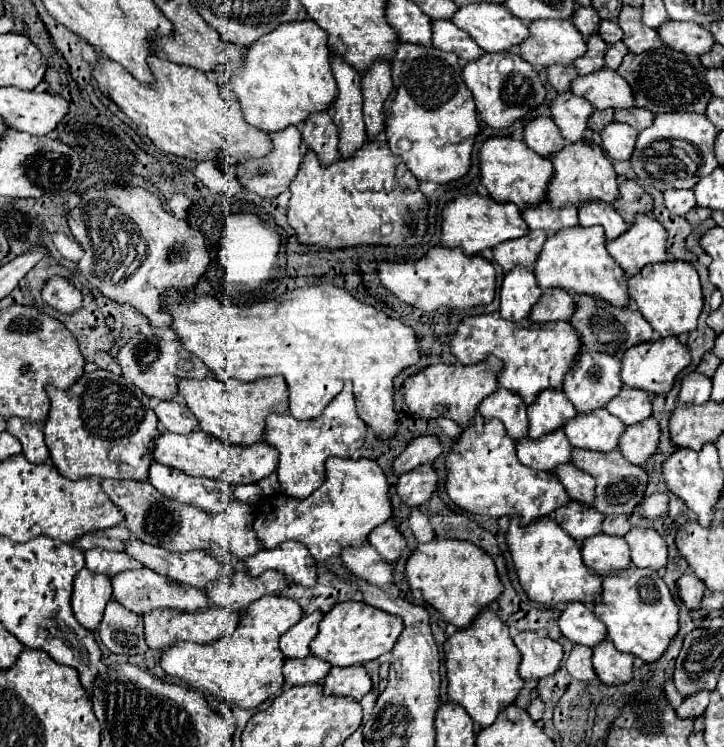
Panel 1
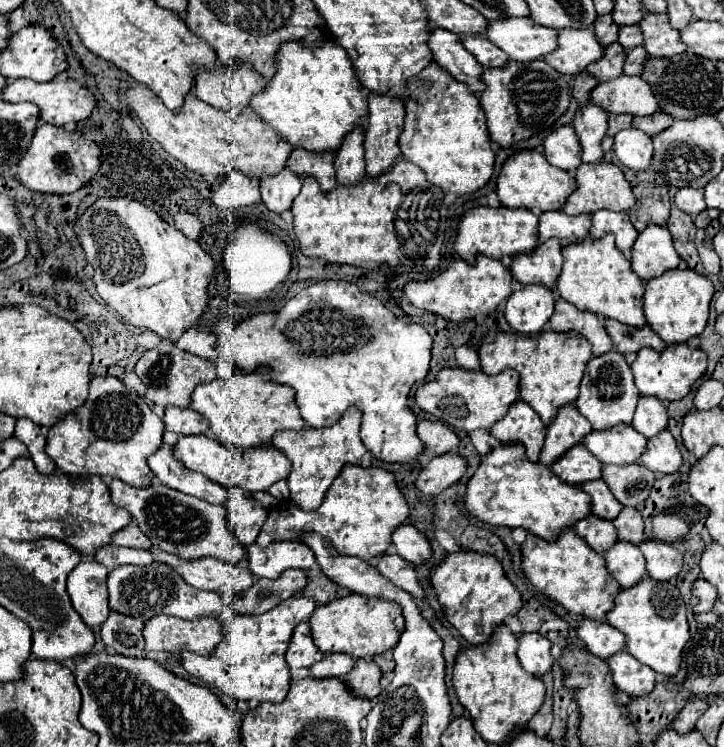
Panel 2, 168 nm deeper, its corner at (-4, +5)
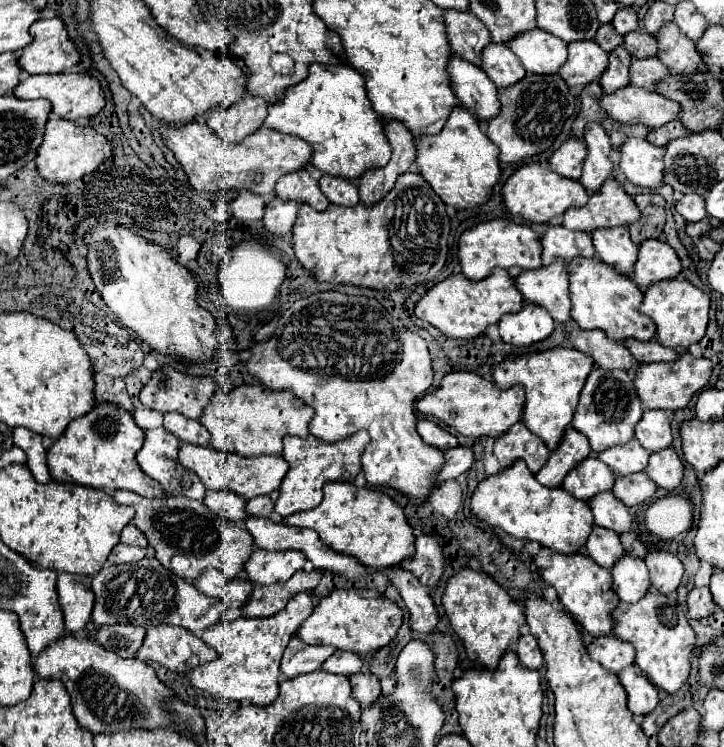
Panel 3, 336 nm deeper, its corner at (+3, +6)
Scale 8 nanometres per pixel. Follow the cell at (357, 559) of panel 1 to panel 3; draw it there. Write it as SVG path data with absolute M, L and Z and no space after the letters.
M392 567L390 571L390 581L400 591L400 597L410 611L410 627L414 631L432 633L438 623L438 613L430 597L430 589L426 589L410 571L402 567Z

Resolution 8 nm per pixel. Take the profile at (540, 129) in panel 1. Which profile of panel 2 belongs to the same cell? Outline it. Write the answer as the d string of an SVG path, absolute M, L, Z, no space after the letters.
M561 126L545 138L545 158L561 170L577 170L581 166L581 144L573 126Z

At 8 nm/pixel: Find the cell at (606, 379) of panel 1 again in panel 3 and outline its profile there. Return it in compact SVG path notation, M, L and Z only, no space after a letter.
M594 365L590 371L590 377L586 379L586 385L580 393L580 403L574 413L572 427L578 429L582 435L588 437L592 451L604 451L614 445L622 445L634 437L634 425L642 417L642 403L636 395L634 381L628 377L624 369L602 369L600 365Z

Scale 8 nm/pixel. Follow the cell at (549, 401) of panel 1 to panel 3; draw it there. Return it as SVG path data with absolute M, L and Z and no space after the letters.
M574 427L566 429L566 437L562 437L562 445L550 453L546 465L536 473L538 483L546 487L560 487L564 475L574 469L582 459L590 455L590 443L582 433L578 433Z

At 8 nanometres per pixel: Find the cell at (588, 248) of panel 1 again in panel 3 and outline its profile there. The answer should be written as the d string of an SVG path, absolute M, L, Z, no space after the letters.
M574 257L574 261L568 263L568 277L572 301L570 315L582 329L602 329L614 341L622 341L628 337L648 341L654 337L656 327L652 319L638 311L638 305L642 303L642 291L628 275L618 273L604 261Z

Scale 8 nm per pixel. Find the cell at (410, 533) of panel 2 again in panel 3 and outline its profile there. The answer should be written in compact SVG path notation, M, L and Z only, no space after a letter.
M420 535L414 541L414 555L402 561L400 565L408 571L412 571L422 585L434 589L440 581L442 569L444 569L444 555L440 545L432 535Z

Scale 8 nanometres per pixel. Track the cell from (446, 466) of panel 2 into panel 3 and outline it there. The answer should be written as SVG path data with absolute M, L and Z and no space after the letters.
M454 447L450 451L444 451L444 465L436 477L436 483L440 485L442 481L448 481L448 479L456 479L460 477L462 473L466 473L474 461L474 455L472 455L472 449L468 447Z

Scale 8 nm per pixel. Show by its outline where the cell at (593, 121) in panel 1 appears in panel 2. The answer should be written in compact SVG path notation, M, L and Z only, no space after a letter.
M611 114L609 116L609 130L607 130L607 134L609 136L615 136L617 132L629 128L631 122L633 122L633 116L627 116L627 114Z

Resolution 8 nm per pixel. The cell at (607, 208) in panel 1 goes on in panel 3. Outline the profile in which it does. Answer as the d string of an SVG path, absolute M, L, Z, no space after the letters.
M618 225L614 229L594 229L592 233L594 249L604 263L616 267L616 271L632 275L632 265L636 261L638 247L630 241L628 229Z

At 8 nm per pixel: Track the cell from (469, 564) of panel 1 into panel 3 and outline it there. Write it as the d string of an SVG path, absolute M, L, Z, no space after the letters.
M470 567L460 569L448 579L442 595L442 607L452 629L462 639L466 655L474 663L488 669L494 669L498 665L498 659L506 649L510 649L510 639L520 637L520 627L526 621L520 605L510 597L508 589L504 589L492 575L474 571Z

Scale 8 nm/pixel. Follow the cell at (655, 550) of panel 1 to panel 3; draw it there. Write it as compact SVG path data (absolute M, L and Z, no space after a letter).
M648 551L644 557L648 571L650 571L650 583L656 591L670 595L676 591L682 579L682 563L680 559L670 551Z

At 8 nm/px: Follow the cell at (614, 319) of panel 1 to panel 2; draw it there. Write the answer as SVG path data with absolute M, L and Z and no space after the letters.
M605 320L605 328L609 330L609 336L615 342L615 350L621 354L639 352L641 348L653 348L657 352L665 350L665 342L653 332L651 326L645 326L641 330L633 330L631 326L621 326L617 322Z

